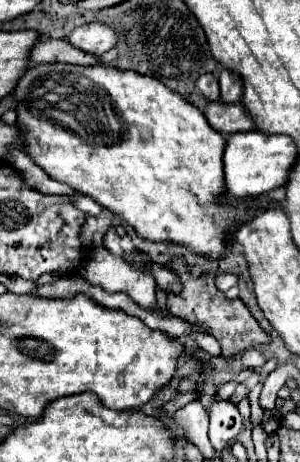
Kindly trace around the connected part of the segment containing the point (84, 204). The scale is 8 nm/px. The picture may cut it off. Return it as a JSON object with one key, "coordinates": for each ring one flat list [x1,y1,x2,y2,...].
{"coordinates":[[78,193,78,199,70,199,74,205,78,205,80,207,80,211,82,213,86,213,86,215,100,215,100,211,102,211,102,207,94,201,94,199,90,199,90,197,86,197,86,195,80,195]]}

